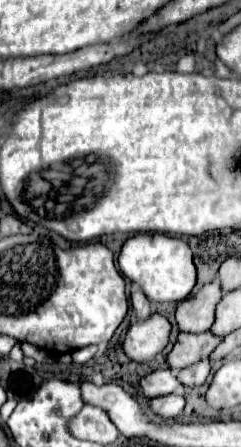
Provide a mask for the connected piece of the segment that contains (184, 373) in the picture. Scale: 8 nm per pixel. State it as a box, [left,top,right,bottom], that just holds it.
[178,360,210,386]

